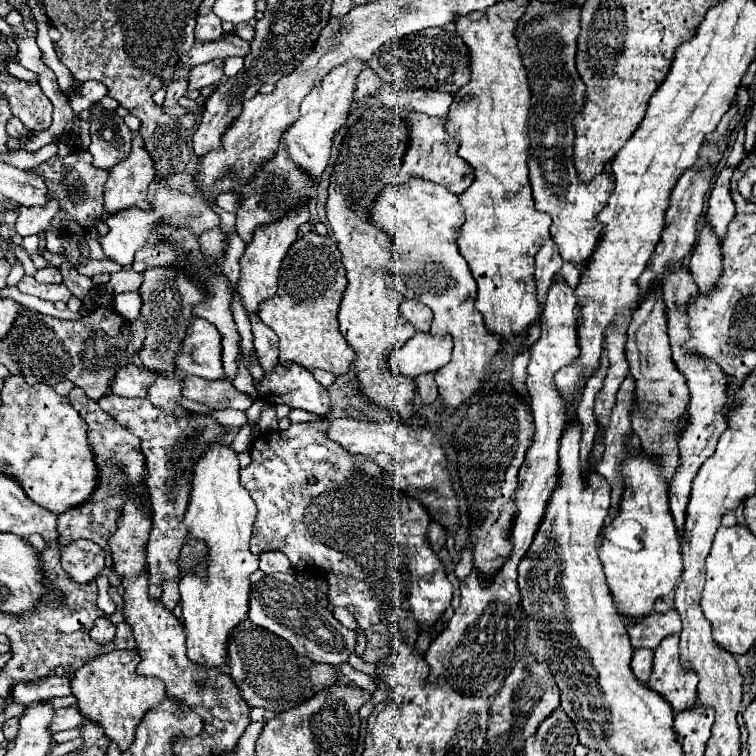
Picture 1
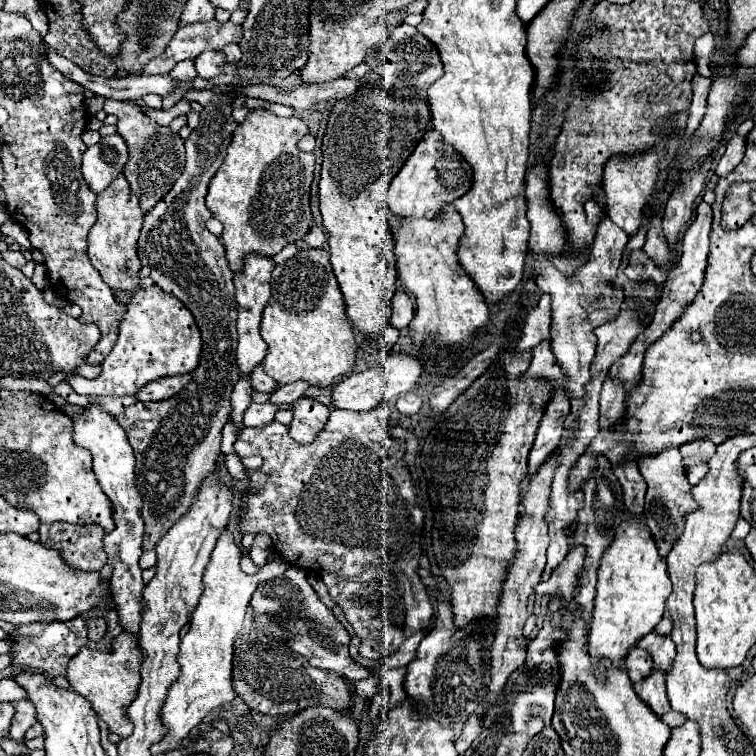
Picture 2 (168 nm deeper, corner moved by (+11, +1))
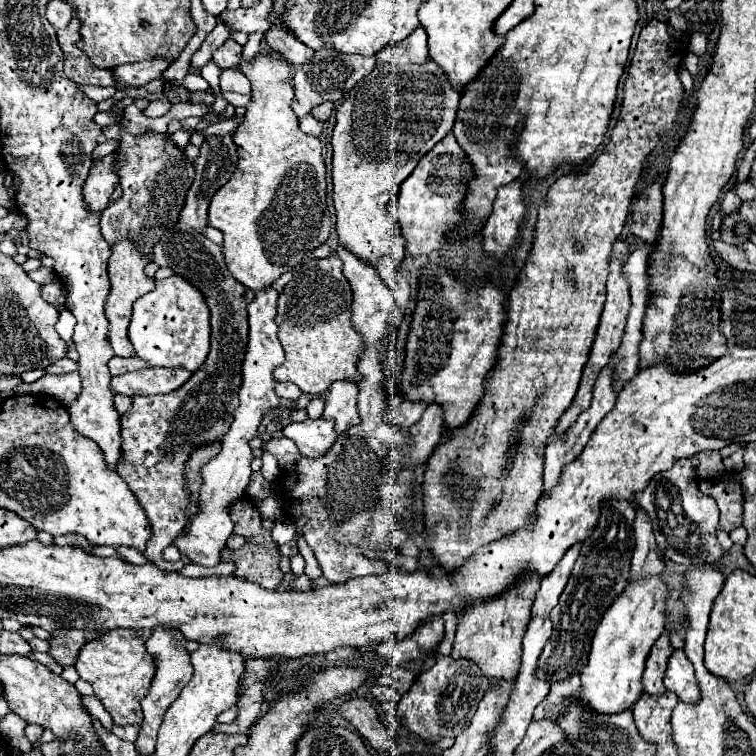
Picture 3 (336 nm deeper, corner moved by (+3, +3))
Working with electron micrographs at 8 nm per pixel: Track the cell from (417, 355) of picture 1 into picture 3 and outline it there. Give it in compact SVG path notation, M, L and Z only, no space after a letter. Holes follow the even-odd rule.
M334 382L324 398L326 406L322 418L334 420L334 430L338 434L346 432L348 428L360 422L356 396L358 396L358 386L352 386L352 382Z

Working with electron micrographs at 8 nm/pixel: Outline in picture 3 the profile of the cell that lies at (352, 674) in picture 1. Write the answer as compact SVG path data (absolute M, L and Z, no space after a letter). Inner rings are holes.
M374 686L372 694L374 694L374 698L378 702L394 702L394 704L398 704L401 699L401 695L390 686Z

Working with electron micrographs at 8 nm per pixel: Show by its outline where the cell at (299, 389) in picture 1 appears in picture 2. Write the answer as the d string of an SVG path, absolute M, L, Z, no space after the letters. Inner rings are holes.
M306 396L298 398L290 410L294 414L294 418L290 422L290 434L300 444L312 442L316 432L320 432L320 428L324 428L328 414L330 414L328 406L320 404L314 398L306 398Z

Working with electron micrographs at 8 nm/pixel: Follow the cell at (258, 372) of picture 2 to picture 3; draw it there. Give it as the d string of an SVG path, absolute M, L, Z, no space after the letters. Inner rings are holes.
M276 382L276 394L278 398L284 398L284 400L290 400L290 402L296 402L300 398L300 390L288 382Z

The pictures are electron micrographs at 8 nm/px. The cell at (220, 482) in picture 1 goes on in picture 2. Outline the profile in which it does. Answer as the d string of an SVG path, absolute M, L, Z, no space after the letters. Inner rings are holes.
M226 528L220 534L212 558L206 566L206 590L190 616L190 630L180 644L180 676L170 686L166 704L162 706L162 720L168 726L168 736L152 746L152 754L172 750L190 732L190 728L206 718L210 710L228 704L236 696L236 692L232 690L232 644L244 624L250 602L248 594L252 592L248 576L240 570L240 558L242 554L234 540L234 534Z

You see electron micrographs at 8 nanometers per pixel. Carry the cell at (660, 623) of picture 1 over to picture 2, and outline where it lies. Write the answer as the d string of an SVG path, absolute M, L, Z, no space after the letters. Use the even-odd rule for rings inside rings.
M650 632L636 646L650 652L650 656L654 660L654 668L660 668L660 670L668 672L670 662L676 656L676 644L672 642L670 636L660 636L656 632Z

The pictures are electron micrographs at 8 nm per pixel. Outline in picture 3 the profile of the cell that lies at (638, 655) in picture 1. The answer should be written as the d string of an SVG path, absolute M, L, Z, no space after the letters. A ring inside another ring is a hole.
M662 634L658 638L656 646L652 648L652 654L648 656L648 662L646 662L646 670L644 670L644 678L642 678L646 694L660 696L666 692L662 678L664 678L666 664L668 664L668 658L672 656L672 652L674 652L674 648L670 644L670 636Z

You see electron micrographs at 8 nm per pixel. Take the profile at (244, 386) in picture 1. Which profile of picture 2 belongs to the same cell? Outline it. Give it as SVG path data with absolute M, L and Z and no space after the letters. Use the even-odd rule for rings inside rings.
M252 402L243 416L246 427L264 427L274 420L278 405L272 403L257 404Z

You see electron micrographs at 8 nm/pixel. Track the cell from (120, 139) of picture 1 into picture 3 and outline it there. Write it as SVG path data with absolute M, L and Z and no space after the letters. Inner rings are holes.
M108 154L102 160L96 160L90 176L84 182L84 202L88 204L90 212L100 214L110 204L110 194L118 186L116 182L116 162L118 154Z

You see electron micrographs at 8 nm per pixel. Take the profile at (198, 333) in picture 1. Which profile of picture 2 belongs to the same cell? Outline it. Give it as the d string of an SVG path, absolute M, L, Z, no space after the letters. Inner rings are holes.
M154 284L138 290L126 308L128 312L120 322L118 340L106 360L100 364L100 376L94 380L74 376L68 380L74 392L98 396L136 396L138 390L152 380L190 374L198 366L202 354L200 330L194 322L194 316L184 304L180 304L180 300L168 296L160 286Z

